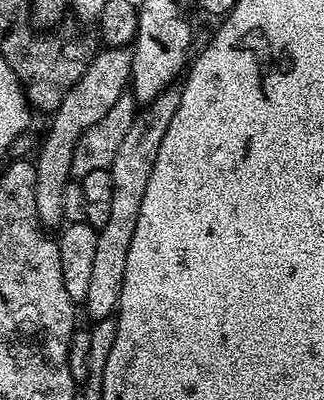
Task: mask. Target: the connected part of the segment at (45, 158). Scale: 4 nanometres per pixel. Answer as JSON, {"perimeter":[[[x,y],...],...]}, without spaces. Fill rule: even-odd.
{"perimeter":[[[105,47],[94,54],[91,65],[71,85],[67,97],[59,101],[56,111],[52,112],[49,132],[37,151],[37,159],[33,163],[35,169],[35,209],[39,213],[39,221],[46,229],[57,229],[62,226],[63,189],[71,182],[73,173],[73,157],[75,145],[81,135],[91,129],[119,101],[119,97],[127,94],[133,78],[133,52],[129,47]]]}

